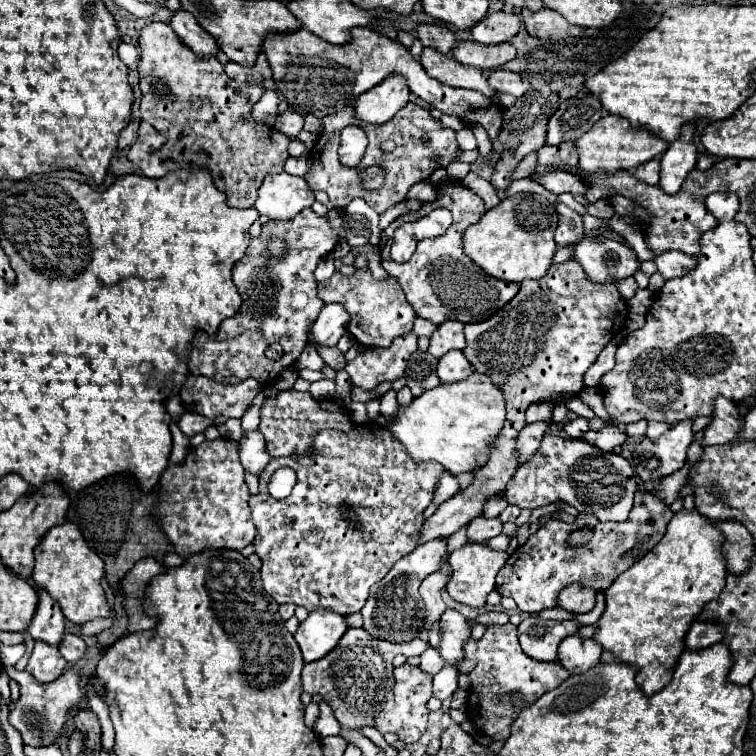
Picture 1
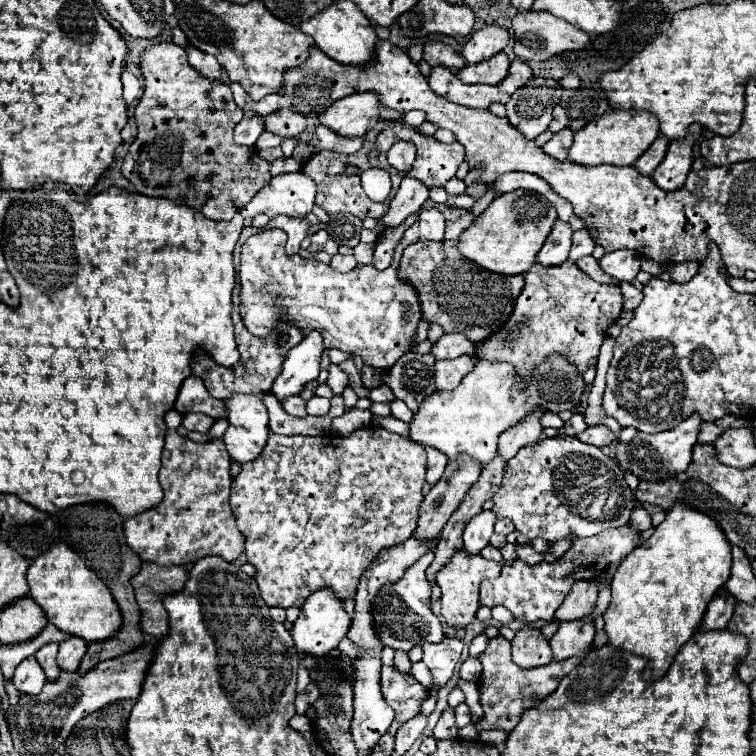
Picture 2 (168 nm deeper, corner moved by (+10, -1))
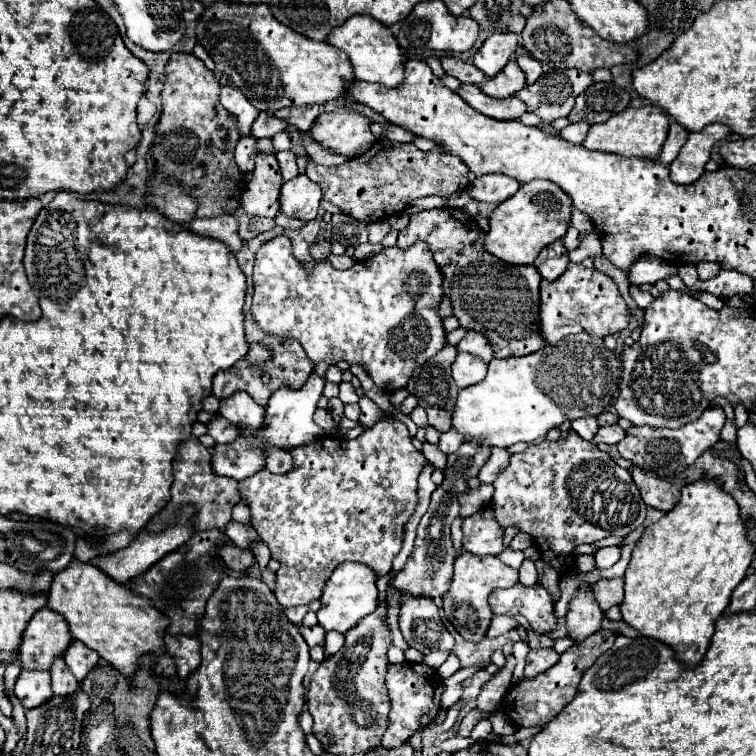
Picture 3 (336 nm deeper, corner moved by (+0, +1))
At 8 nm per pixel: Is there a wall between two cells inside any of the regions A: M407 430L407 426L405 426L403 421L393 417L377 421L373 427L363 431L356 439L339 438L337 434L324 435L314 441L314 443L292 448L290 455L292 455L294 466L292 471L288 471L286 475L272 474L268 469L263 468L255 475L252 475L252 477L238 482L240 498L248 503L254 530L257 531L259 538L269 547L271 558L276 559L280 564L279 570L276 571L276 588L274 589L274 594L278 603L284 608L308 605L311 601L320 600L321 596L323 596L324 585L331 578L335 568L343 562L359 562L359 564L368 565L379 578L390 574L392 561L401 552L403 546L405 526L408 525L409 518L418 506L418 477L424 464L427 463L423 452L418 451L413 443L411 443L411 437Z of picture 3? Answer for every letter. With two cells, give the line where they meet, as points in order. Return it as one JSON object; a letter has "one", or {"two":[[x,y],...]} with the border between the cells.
{"A":"one"}

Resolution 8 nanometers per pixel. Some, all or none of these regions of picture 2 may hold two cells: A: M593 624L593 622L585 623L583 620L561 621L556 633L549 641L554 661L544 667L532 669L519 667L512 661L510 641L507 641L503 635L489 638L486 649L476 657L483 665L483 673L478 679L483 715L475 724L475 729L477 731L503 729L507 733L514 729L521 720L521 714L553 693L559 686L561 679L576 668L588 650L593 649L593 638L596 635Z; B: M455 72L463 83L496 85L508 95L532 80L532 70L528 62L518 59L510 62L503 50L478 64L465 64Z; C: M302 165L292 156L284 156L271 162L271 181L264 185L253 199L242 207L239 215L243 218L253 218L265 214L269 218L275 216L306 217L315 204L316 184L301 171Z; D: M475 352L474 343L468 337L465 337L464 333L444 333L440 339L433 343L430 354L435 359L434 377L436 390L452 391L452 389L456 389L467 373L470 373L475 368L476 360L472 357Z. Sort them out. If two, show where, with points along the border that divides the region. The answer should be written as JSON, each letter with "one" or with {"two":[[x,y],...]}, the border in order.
{"A":{"two":[[582,656],[575,655],[565,660],[554,660]]},"B":{"two":[[510,62],[507,74],[496,85]]},"C":{"two":[[300,171],[289,171],[272,176]]},"D":{"two":[[471,356],[462,355],[435,360]]}}

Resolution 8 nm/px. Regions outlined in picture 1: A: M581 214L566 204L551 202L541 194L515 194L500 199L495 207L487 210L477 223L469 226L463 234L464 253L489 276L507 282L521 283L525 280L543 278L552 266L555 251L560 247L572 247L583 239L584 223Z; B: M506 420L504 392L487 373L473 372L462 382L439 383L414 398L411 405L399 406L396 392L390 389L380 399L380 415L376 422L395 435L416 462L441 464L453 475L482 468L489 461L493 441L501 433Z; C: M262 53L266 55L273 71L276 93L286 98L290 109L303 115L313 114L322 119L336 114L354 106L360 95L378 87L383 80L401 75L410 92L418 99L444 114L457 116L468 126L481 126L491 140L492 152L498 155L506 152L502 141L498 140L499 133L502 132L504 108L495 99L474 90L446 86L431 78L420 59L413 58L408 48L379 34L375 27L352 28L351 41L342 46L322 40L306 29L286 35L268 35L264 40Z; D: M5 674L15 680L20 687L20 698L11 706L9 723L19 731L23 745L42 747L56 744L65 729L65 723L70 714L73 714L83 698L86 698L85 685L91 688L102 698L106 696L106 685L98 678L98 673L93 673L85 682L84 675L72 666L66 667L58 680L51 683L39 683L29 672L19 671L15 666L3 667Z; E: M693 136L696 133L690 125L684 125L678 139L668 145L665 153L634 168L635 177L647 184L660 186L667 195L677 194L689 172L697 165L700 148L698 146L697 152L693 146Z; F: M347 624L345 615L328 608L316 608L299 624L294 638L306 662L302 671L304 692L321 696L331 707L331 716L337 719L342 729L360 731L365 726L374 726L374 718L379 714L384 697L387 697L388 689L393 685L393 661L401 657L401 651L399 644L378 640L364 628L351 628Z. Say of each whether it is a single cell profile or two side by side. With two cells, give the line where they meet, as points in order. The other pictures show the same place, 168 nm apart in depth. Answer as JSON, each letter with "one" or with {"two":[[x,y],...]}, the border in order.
{"A":{"two":[[556,202],[557,224],[553,232],[553,238],[558,247]]},"B":{"two":[[399,406],[396,415],[390,421],[380,415]]},"C":"one","D":"one","E":{"two":[[662,155],[659,162],[658,184]]},"F":{"two":[[350,627],[330,651],[322,657],[306,663]]}}

